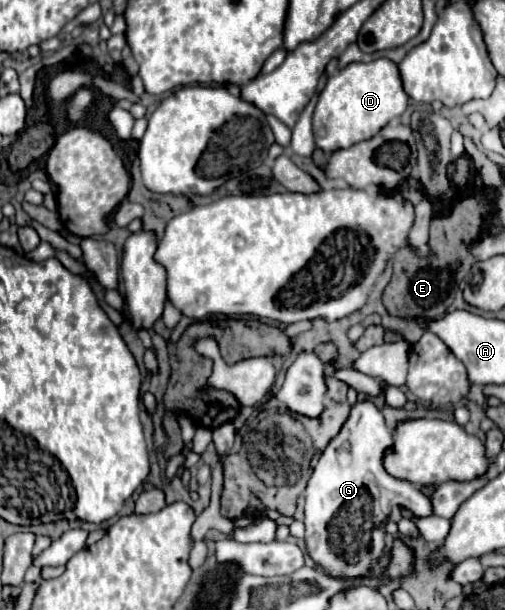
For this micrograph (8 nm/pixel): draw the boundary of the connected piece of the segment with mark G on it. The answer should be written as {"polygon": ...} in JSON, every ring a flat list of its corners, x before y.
{"polygon":[[371,399,357,401,351,407,351,413,337,433,333,441,323,449,319,463,313,469,313,475,307,485,307,503,305,503,305,543,309,557,323,569,327,569,335,577,357,577,369,571,375,571,377,559,383,555,385,541,383,541,383,525,393,509,393,505,407,505,407,509,415,517,431,517,433,505,429,497,425,497,415,485,407,481,399,481,381,465,381,453,393,443,391,429,385,425,383,413,375,407]]}

